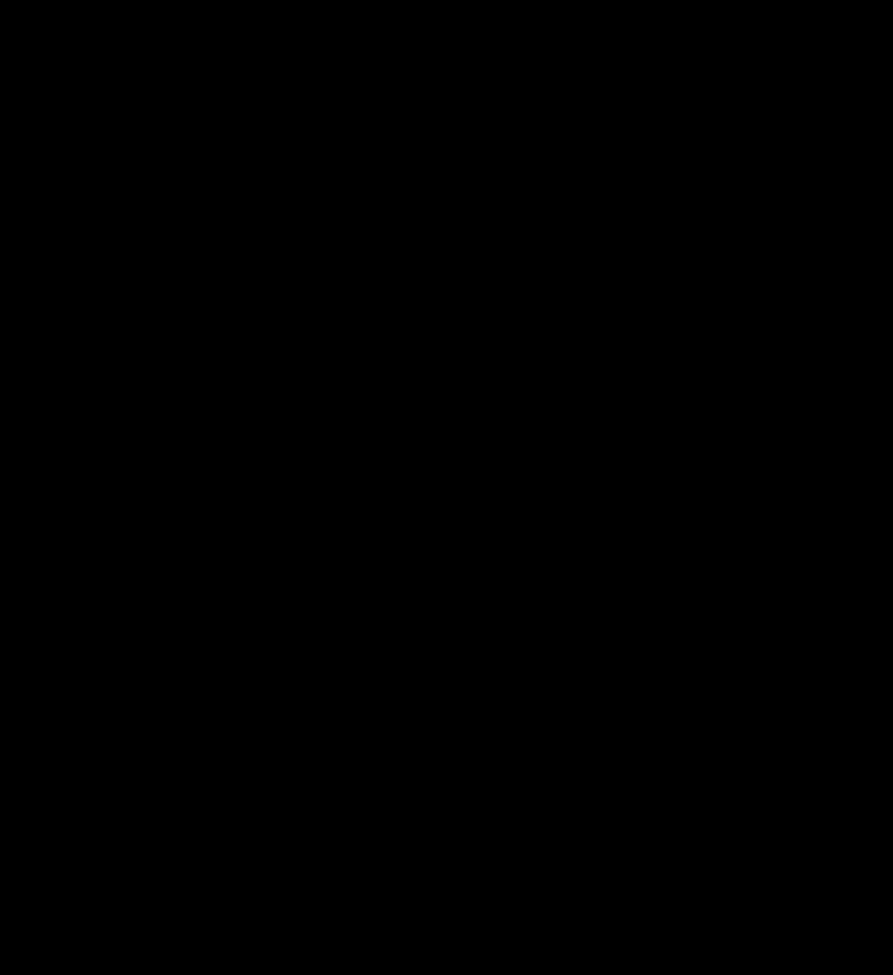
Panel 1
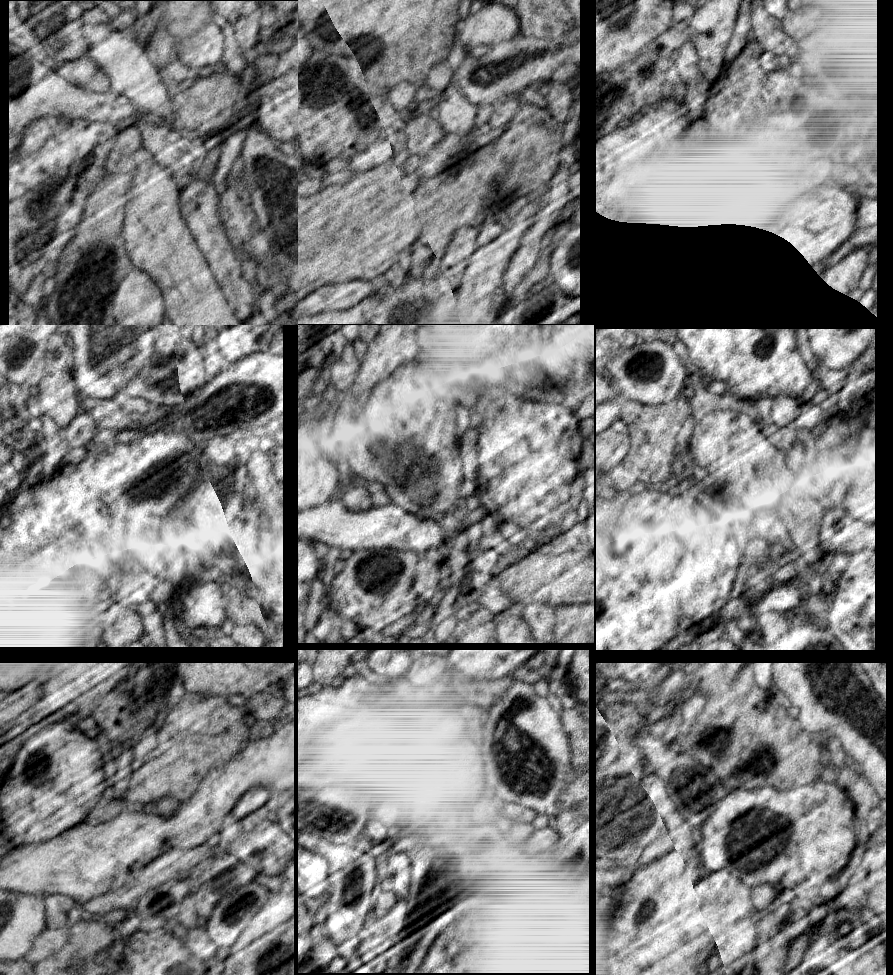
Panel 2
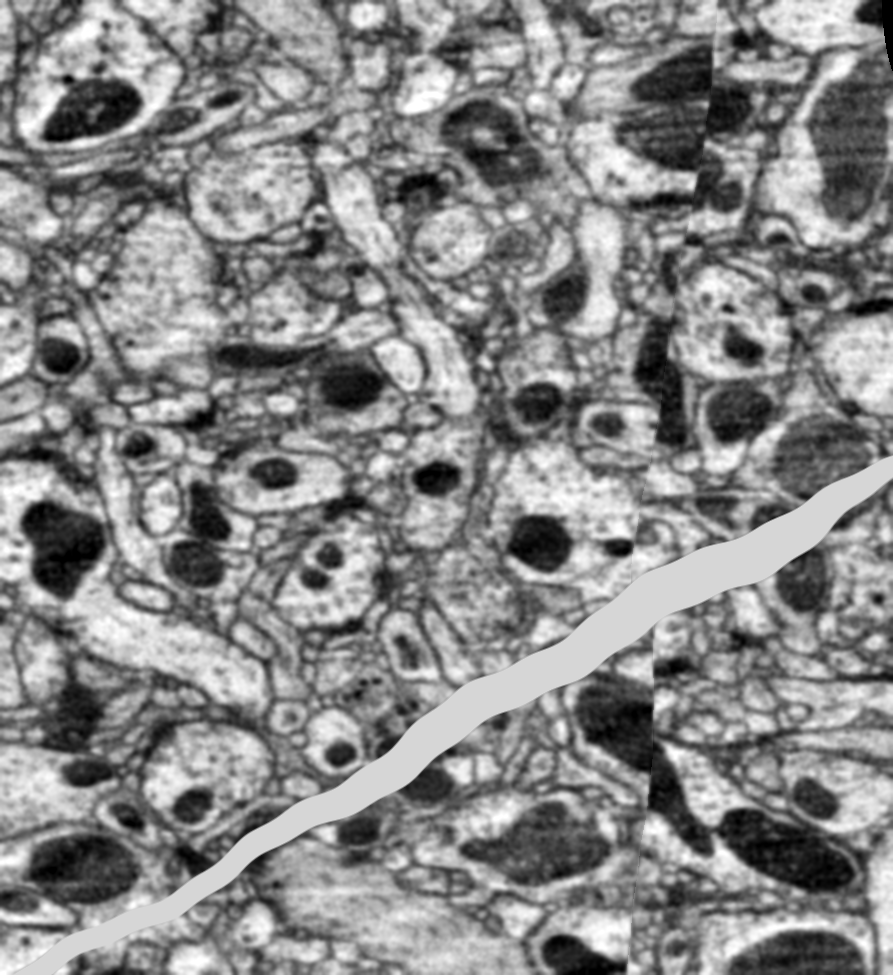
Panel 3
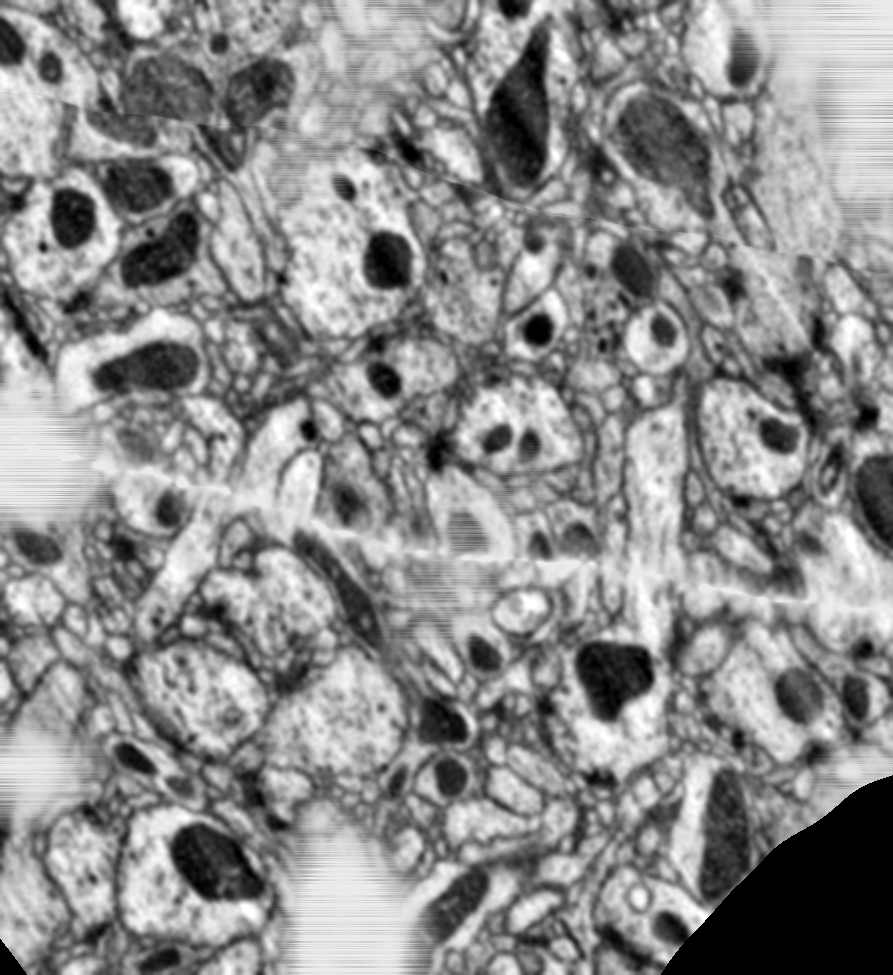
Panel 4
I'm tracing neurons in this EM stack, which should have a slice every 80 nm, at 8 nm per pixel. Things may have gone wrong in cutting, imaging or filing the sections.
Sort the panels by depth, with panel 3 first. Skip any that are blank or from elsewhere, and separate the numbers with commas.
3, 4, 2

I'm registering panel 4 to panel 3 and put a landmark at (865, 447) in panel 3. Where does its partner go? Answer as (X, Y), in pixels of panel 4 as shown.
(132, 70)

